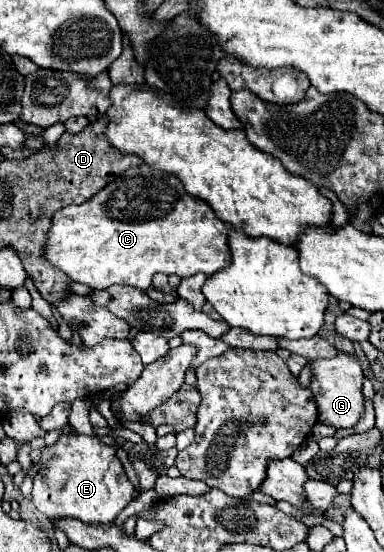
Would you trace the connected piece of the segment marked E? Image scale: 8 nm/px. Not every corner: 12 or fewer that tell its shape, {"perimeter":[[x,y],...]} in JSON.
{"perimeter":[[43,448],[31,500],[49,520],[113,524],[133,500],[115,448]]}

